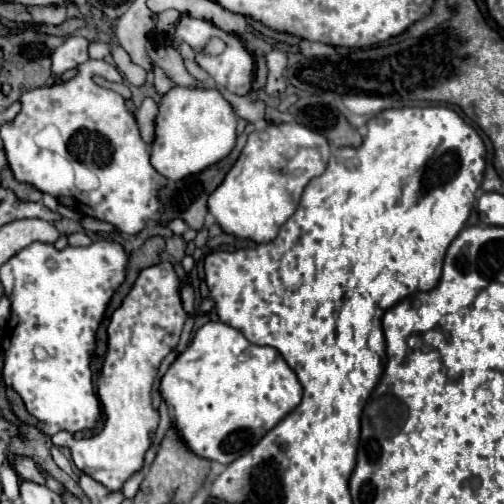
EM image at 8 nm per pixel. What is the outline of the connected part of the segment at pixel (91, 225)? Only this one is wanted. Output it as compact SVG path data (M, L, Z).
M83 218L81 220L81 224L83 224L83 228L85 230L93 230L93 232L113 232L115 230L115 226L113 224L107 224L107 222L103 222L103 220L97 220L97 218Z

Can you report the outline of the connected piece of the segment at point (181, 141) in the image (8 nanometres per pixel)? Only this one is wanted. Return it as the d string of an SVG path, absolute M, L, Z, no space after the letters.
M175 84L167 94L161 96L159 102L159 114L155 118L155 138L151 142L151 164L167 180L179 180L185 178L187 174L197 174L207 166L213 166L233 150L235 134L237 134L237 114L219 90L187 88Z

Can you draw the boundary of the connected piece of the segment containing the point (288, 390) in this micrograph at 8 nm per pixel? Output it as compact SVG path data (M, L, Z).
M207 322L195 332L191 344L163 374L159 394L171 406L173 424L185 446L199 458L229 464L251 450L259 438L263 438L301 402L303 388L295 372L287 366L287 362L283 362L283 356L275 348L255 346L239 330L223 322Z

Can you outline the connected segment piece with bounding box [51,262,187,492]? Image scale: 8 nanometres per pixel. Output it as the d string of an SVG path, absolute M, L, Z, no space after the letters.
M161 262L145 268L133 290L111 316L107 334L107 354L97 380L97 394L103 406L105 424L97 436L73 438L69 432L57 432L51 442L71 450L75 466L103 484L107 490L121 490L123 484L145 464L145 452L149 450L159 412L151 404L151 388L159 372L161 360L177 346L187 314L179 296L179 278L171 262Z

